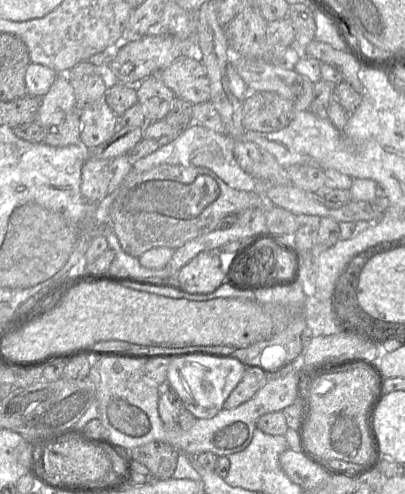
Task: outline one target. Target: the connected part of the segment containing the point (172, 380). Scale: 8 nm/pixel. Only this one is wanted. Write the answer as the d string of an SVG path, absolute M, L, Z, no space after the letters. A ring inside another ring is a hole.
M196 355L170 360L167 384L182 399L184 406L198 419L210 419L224 409L230 393L241 381L246 366L228 356Z

